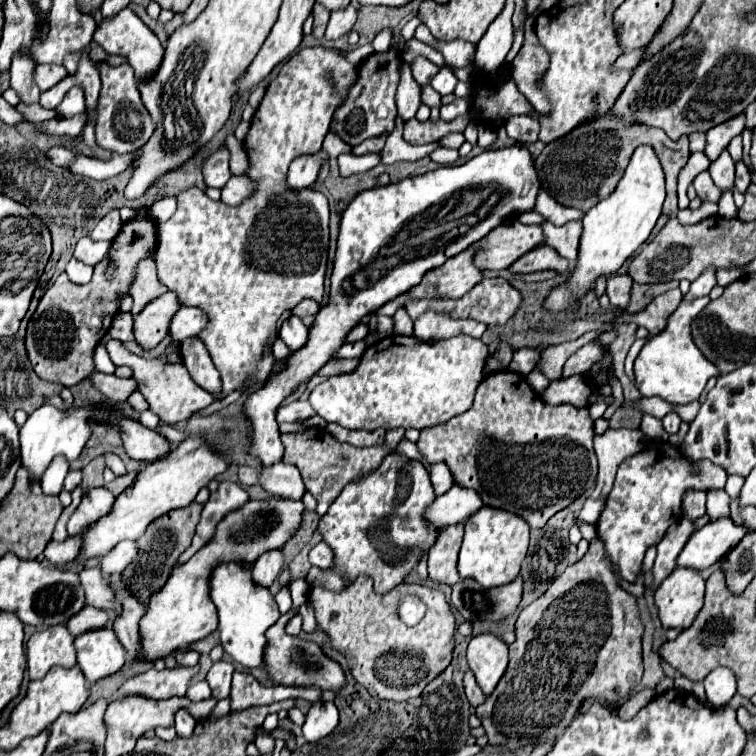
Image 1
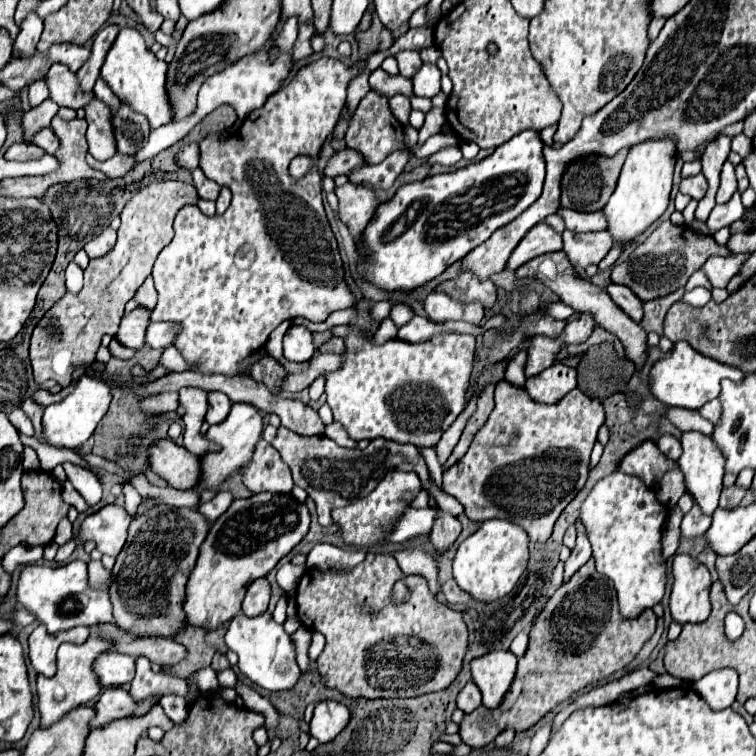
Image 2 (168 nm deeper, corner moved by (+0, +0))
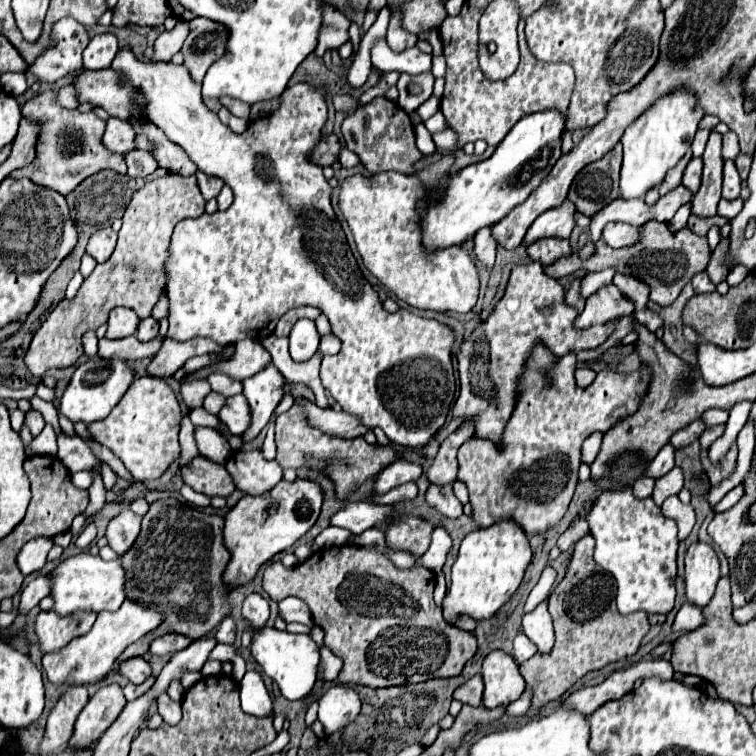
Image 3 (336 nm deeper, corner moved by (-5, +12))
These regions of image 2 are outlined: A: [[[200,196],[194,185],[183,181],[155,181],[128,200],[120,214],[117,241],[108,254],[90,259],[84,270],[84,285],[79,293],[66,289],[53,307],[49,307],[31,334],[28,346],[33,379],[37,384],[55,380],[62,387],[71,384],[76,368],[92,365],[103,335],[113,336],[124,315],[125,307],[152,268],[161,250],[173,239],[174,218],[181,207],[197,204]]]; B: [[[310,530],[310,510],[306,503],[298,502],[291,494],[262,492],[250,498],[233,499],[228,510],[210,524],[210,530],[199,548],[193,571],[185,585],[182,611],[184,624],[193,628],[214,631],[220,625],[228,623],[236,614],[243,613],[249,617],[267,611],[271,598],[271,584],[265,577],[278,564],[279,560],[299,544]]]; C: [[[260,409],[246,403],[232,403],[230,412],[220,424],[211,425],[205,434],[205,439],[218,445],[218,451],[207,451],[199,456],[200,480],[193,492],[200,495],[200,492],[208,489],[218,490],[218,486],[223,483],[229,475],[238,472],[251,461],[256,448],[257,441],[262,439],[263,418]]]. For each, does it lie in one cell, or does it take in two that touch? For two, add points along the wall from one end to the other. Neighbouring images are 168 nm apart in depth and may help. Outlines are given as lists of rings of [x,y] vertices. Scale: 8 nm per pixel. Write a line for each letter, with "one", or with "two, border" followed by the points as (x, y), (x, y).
A: one
B: two, border (264, 576), (257, 577), (246, 588), (240, 612)
C: one

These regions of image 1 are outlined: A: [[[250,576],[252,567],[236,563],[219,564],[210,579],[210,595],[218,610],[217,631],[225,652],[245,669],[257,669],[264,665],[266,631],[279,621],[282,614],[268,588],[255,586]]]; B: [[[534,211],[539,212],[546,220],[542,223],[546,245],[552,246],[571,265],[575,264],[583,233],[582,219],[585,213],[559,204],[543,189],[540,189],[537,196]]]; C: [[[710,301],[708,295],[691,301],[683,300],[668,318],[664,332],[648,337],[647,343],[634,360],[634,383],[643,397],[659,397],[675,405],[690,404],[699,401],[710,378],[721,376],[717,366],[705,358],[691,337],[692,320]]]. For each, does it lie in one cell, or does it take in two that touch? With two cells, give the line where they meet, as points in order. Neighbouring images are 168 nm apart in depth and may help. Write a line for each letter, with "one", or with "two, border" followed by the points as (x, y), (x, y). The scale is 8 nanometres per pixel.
A: one
B: two, border (546, 221), (548, 220), (554, 225), (562, 225), (572, 220), (581, 221)
C: one

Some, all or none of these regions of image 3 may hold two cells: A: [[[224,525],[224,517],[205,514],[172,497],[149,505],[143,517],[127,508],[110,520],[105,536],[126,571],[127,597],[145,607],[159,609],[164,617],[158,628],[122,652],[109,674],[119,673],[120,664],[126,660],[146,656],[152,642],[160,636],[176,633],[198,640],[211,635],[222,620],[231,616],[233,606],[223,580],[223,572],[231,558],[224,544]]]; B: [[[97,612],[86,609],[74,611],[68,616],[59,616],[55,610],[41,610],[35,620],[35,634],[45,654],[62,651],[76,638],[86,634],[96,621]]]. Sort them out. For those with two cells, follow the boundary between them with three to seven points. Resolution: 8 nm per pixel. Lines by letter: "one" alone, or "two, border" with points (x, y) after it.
A: two, border (141, 517), (140, 530), (137, 537), (118, 558)
B: one

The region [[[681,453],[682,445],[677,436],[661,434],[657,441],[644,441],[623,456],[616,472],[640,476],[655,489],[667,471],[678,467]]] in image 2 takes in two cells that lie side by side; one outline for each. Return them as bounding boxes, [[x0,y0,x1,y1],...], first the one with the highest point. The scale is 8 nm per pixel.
[[657,434,682,460],[616,440,678,489]]

